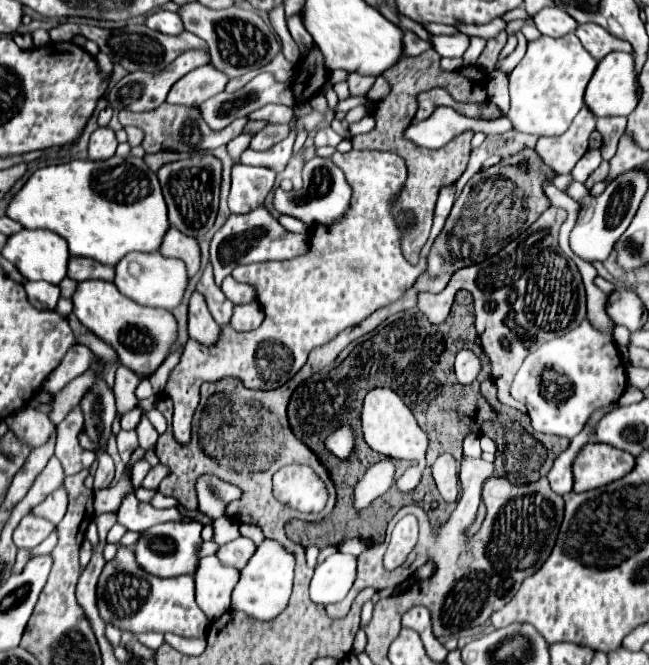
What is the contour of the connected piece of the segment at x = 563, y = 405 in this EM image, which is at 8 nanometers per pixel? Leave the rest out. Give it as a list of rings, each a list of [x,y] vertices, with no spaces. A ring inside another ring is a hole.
[[[583,320],[575,330],[545,342],[525,358],[513,380],[511,396],[527,406],[527,414],[537,432],[575,438],[585,430],[595,410],[619,402],[625,386],[625,366],[611,334],[603,334],[589,320]]]

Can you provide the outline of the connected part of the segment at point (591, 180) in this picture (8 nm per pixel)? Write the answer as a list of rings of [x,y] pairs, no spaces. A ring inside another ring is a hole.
[[[603,160],[603,162],[601,162],[601,166],[599,166],[593,174],[589,174],[588,179],[584,183],[585,186],[588,189],[591,189],[595,184],[601,182],[601,180],[607,176],[607,172],[609,172],[609,164]]]

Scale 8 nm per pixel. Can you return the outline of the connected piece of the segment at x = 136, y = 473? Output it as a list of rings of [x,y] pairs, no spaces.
[[[147,460],[135,464],[135,468],[133,468],[133,482],[135,482],[135,488],[141,488],[141,482],[143,482],[143,478],[147,476],[147,470],[149,470],[149,468],[151,468],[151,464],[149,464]]]

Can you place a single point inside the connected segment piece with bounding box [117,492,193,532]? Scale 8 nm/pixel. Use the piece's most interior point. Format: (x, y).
(134, 515)

